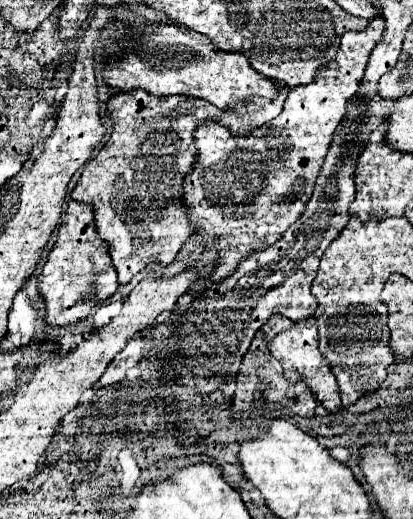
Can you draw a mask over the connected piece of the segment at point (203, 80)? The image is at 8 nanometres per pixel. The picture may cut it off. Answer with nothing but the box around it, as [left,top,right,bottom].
[103,26,287,112]

